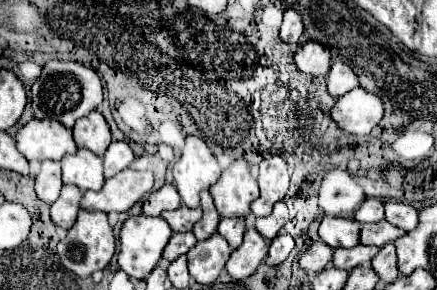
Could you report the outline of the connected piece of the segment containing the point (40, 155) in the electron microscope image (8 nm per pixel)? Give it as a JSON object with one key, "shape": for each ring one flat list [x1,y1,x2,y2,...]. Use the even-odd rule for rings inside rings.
{"shape":[[32,118,28,124,24,124,16,134,16,146,28,160,40,160,40,162,42,160,60,160,64,154,72,154,76,150,72,132,66,126,62,126,60,122,50,120,50,118,42,118,42,120]]}

